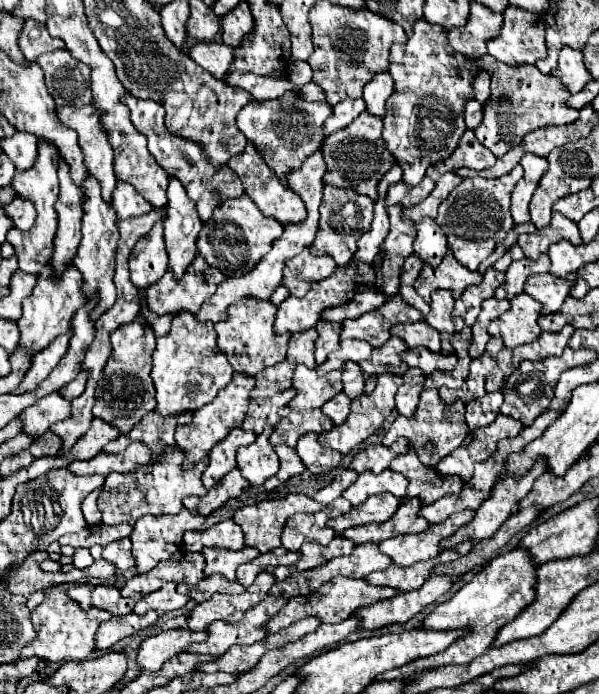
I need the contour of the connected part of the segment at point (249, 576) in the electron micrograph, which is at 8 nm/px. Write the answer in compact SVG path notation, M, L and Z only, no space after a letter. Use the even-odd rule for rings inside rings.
M254 560L254 562L248 562L248 564L244 564L244 566L240 566L240 568L236 570L236 582L242 584L244 588L248 588L248 586L254 582L254 578L258 576L260 570L262 570L262 566L258 566L256 560Z

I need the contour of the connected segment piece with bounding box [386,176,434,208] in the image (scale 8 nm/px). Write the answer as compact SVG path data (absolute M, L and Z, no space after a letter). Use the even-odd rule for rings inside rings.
M428 176L418 184L418 186L404 186L404 184L392 184L386 196L386 206L392 204L400 204L404 208L416 206L420 204L430 192L434 190L434 180L430 180Z

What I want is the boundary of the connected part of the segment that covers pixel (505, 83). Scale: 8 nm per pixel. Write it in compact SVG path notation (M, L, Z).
M489 54L484 58L478 58L476 62L484 66L492 76L490 87L492 96L484 104L484 120L474 132L476 132L476 138L496 158L504 156L510 148L518 146L530 130L536 130L542 126L562 126L562 124L576 122L578 110L572 110L566 106L570 92L564 90L558 78L542 74L536 66L508 66Z

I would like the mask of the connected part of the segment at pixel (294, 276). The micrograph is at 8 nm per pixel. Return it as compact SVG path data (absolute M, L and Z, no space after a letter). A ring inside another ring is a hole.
M302 250L298 256L290 258L284 266L282 284L290 290L292 296L302 298L310 284L328 278L336 270L336 262L328 256L312 256L310 250Z

